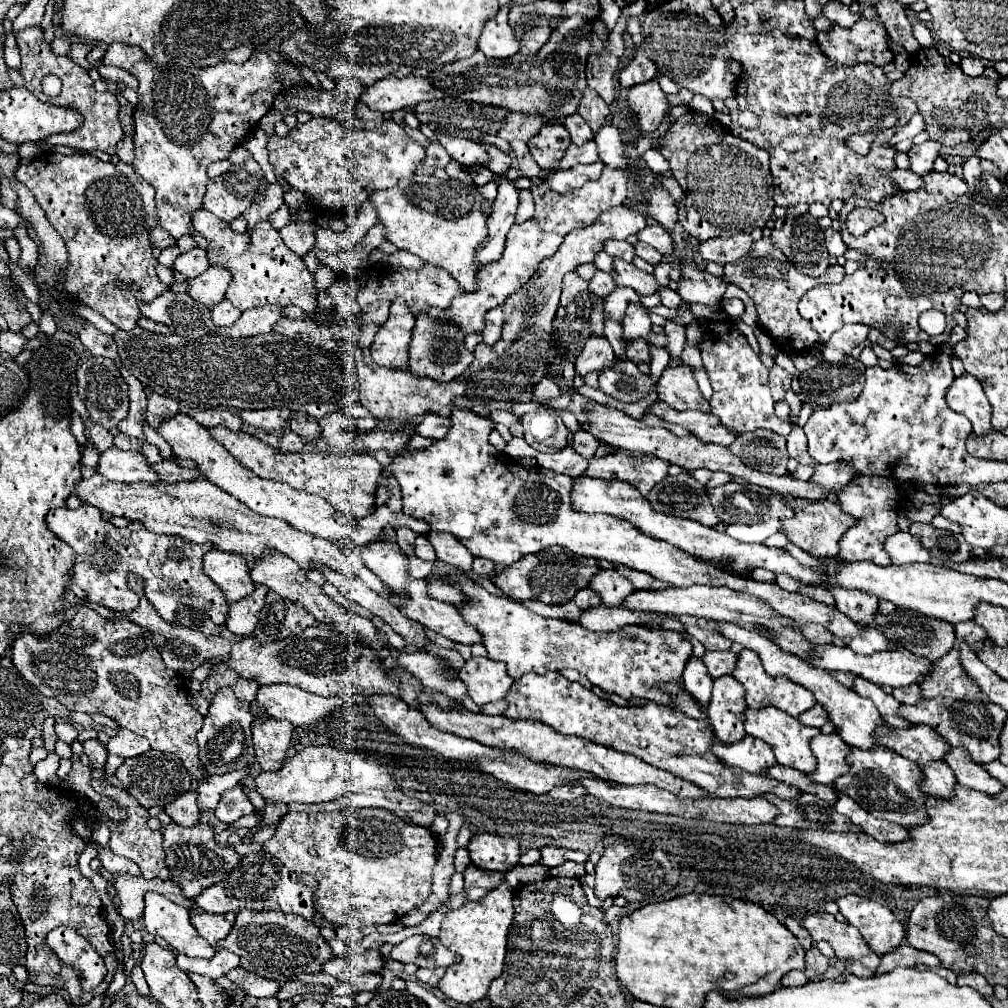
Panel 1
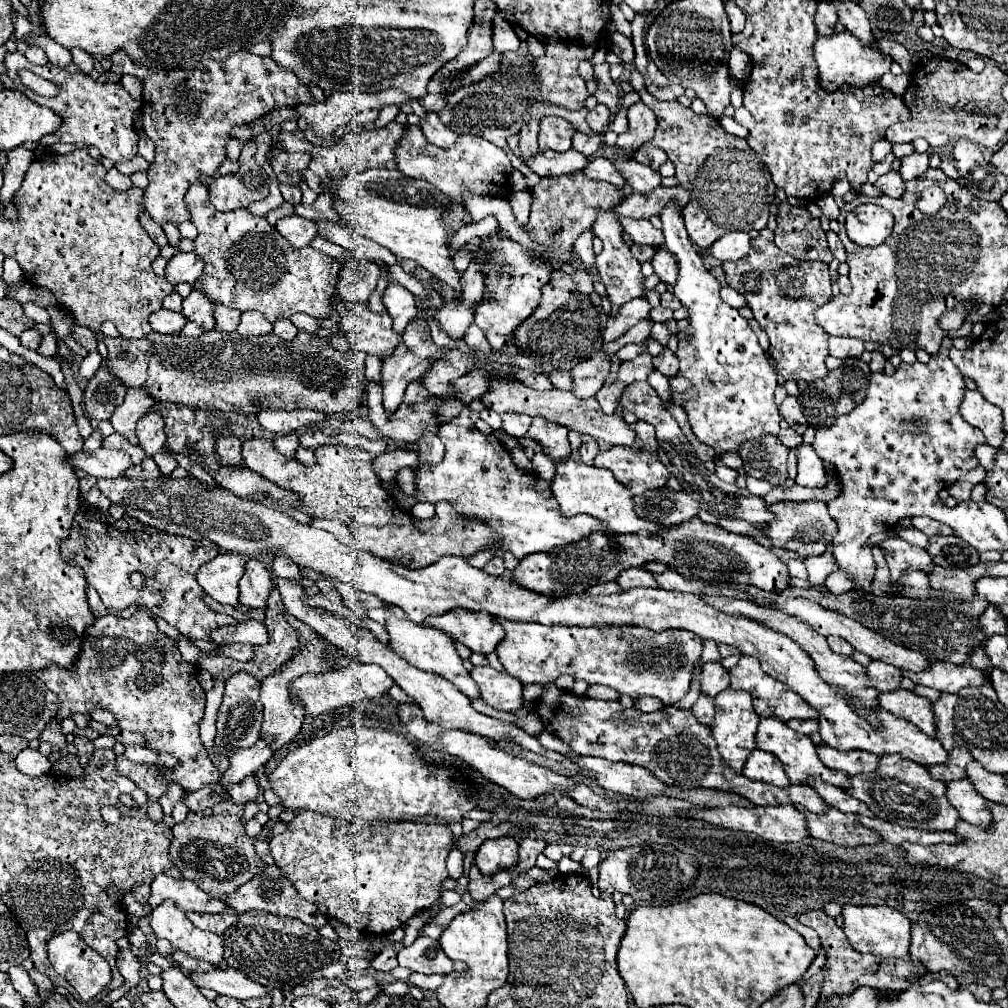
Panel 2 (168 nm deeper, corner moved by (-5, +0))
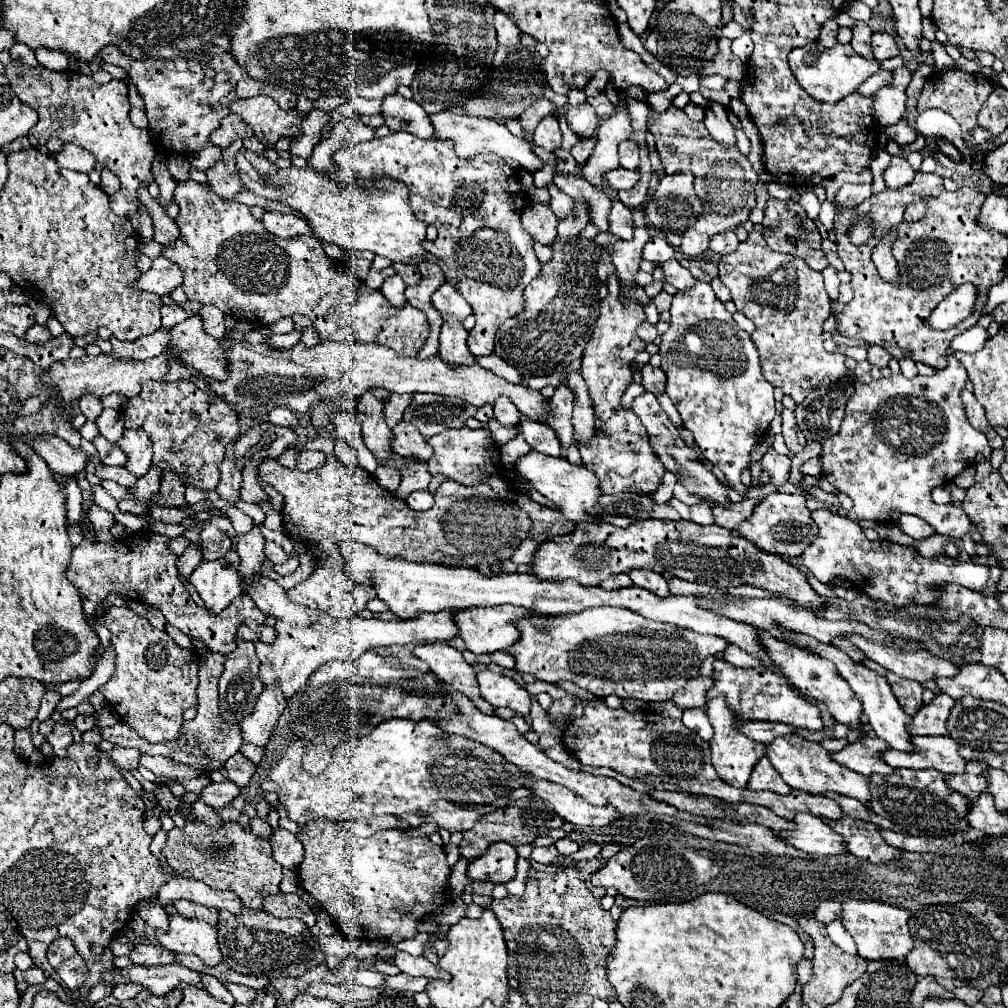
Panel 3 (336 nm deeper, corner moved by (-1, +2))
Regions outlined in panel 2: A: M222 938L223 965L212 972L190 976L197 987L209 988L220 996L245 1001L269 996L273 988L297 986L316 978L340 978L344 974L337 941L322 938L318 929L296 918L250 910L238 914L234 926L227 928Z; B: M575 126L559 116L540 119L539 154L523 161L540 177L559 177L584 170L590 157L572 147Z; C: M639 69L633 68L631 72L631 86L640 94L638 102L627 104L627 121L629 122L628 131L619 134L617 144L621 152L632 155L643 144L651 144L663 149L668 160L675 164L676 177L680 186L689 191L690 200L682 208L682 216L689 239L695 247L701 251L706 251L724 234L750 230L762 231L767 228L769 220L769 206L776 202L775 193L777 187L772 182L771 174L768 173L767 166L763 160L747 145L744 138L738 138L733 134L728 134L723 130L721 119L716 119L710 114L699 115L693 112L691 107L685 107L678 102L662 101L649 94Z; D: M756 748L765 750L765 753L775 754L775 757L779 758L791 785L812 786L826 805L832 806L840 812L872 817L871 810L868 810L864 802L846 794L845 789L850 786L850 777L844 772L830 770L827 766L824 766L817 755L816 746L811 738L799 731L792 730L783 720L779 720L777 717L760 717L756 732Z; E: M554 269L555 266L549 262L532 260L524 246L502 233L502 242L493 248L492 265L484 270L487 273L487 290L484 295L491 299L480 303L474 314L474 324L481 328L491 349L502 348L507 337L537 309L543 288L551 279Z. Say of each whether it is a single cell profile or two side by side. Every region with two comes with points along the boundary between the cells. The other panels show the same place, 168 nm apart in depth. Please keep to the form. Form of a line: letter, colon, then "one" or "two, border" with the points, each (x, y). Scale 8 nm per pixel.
A: two, border (222, 965), (235, 967), (269, 991)
B: two, border (572, 147), (562, 152), (556, 152), (551, 149), (540, 151)
C: two, border (639, 99), (654, 113), (657, 121), (654, 134), (648, 142)
D: two, border (804, 784), (810, 778), (820, 778), (844, 789)
E: one

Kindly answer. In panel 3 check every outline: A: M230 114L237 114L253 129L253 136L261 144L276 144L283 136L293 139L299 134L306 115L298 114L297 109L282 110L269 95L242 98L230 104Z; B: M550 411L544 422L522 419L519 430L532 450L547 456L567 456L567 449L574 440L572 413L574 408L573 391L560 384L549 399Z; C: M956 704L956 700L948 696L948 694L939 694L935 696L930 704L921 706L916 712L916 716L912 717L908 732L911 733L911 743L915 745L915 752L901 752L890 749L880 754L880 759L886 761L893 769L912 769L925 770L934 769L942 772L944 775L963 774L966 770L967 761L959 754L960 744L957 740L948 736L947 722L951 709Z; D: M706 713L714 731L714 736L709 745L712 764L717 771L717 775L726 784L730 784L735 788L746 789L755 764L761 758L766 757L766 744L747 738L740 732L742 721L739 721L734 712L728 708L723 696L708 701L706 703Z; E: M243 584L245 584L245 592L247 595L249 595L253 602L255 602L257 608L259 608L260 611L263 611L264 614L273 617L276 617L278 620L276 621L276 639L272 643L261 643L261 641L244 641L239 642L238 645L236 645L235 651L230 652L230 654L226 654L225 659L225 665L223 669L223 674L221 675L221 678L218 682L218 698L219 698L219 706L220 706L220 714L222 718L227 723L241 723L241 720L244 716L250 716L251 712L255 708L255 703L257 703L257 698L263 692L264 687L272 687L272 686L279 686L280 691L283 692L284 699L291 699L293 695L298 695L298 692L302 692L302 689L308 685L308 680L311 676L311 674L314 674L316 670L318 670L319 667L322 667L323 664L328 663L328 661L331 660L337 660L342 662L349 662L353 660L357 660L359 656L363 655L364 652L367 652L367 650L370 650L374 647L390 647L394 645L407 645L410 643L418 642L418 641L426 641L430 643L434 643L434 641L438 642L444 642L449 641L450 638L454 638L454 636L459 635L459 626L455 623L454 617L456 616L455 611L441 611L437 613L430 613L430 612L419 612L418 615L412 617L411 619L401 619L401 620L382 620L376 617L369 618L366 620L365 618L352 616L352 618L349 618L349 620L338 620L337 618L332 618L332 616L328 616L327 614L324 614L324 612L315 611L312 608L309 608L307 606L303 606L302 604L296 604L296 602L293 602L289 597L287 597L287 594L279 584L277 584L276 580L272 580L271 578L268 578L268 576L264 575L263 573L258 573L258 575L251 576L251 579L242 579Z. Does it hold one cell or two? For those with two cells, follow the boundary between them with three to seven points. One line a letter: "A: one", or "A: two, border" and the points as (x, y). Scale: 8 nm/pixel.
A: one
B: two, border (545, 422), (554, 432), (560, 444), (561, 455)
C: two, border (947, 735), (914, 735), (912, 737)
D: one
E: two, border (254, 642), (256, 657), (259, 661), (258, 675), (264, 686)

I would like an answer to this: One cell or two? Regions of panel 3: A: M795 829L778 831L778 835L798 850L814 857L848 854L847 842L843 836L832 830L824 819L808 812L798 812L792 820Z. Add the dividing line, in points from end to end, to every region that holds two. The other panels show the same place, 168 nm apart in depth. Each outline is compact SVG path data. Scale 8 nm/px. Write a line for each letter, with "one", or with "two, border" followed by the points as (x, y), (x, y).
A: one

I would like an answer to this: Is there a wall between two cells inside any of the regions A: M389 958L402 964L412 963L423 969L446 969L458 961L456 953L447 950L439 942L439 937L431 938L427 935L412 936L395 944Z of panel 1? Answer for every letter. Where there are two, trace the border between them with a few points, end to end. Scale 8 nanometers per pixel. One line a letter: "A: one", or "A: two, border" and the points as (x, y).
A: one

